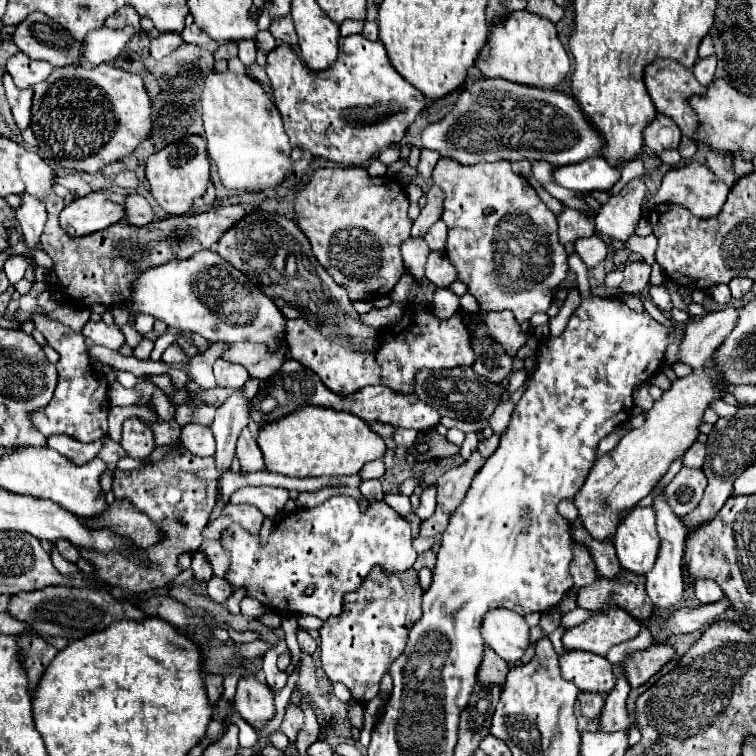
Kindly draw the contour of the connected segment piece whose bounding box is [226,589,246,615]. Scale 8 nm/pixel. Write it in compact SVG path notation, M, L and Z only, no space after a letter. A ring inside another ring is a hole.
M238 589L238 591L235 591L234 593L235 594L231 595L226 600L226 605L232 614L237 615L240 613L240 602L242 597L245 597L246 591L244 591L244 589Z

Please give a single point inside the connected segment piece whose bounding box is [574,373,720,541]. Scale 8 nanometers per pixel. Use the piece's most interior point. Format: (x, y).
(620, 479)

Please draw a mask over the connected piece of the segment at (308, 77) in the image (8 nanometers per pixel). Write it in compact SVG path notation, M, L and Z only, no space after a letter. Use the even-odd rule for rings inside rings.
M364 35L340 37L338 59L324 71L310 71L294 45L276 45L266 59L266 73L270 77L270 89L274 95L274 105L282 113L284 129L290 137L290 145L302 149L306 155L334 161L348 167L362 167L384 147L398 145L414 121L416 115L426 109L428 99L404 81L386 57L386 49L380 41L372 43Z

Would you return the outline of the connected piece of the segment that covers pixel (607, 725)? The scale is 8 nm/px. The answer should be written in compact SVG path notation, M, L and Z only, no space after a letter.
M614 667L614 673L616 673L616 685L608 693L604 711L600 715L600 729L608 731L608 733L624 731L624 729L630 729L634 725L632 717L626 711L626 697L628 697L630 685L628 685L620 667Z

